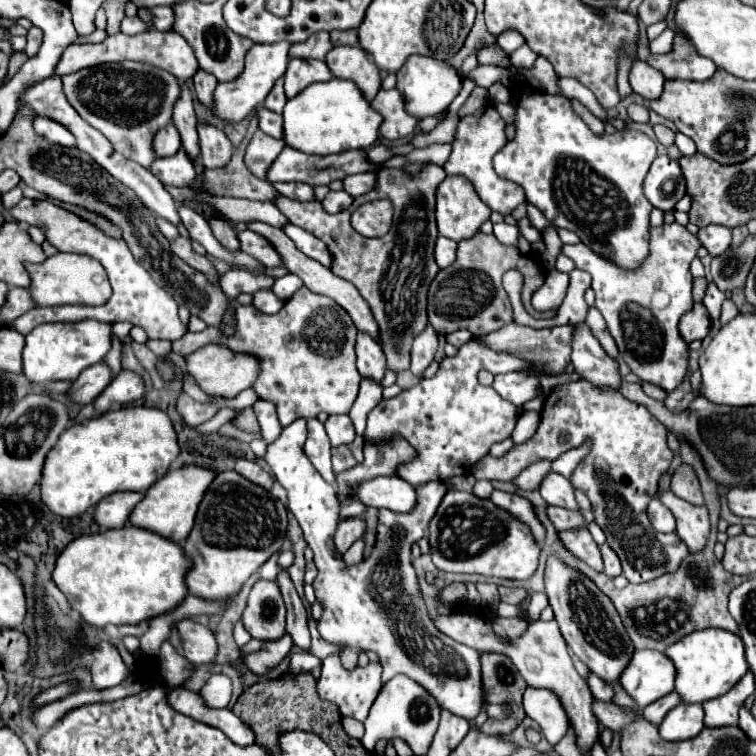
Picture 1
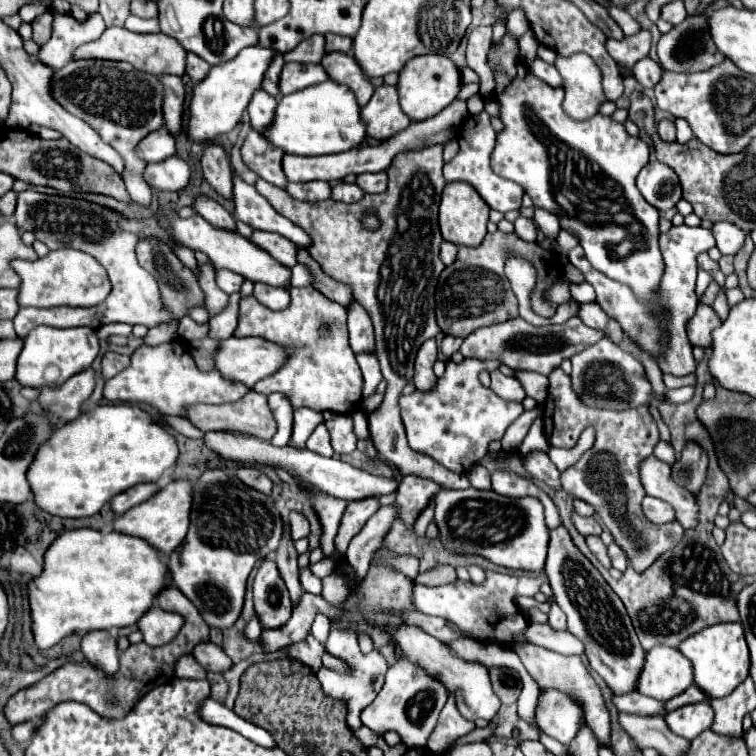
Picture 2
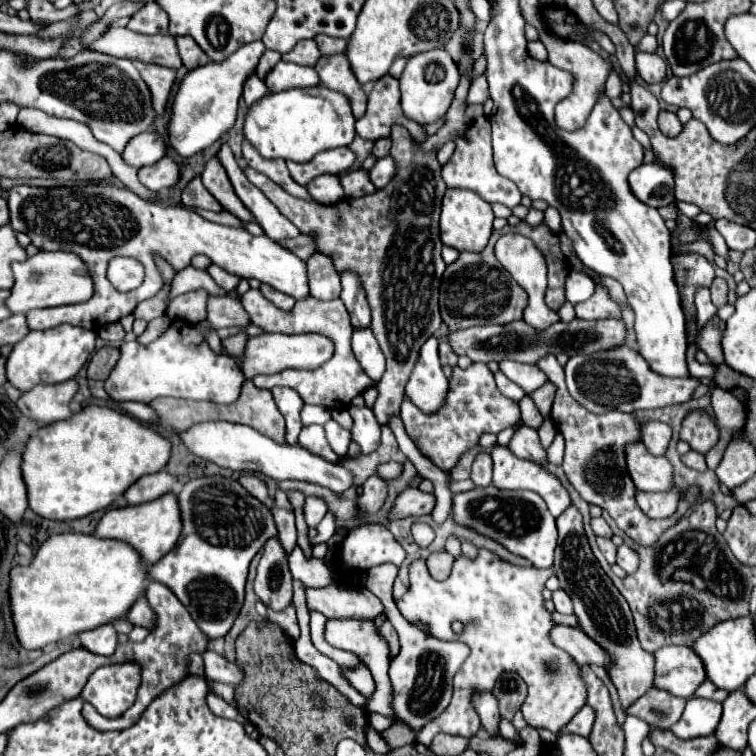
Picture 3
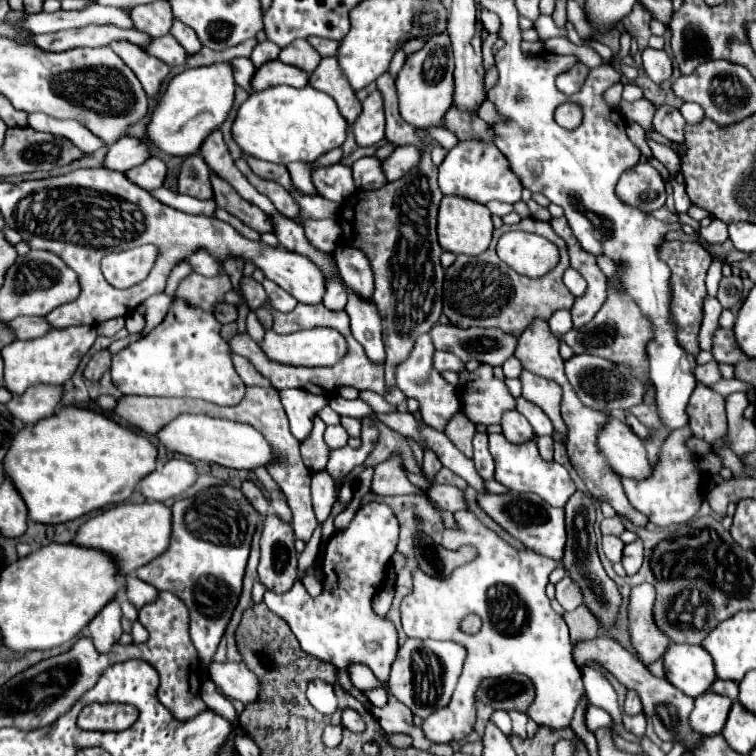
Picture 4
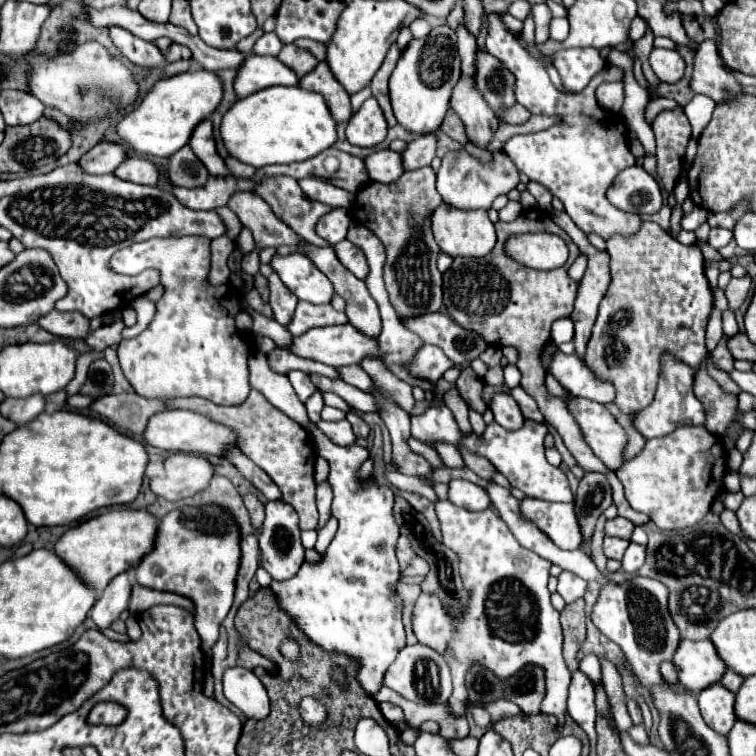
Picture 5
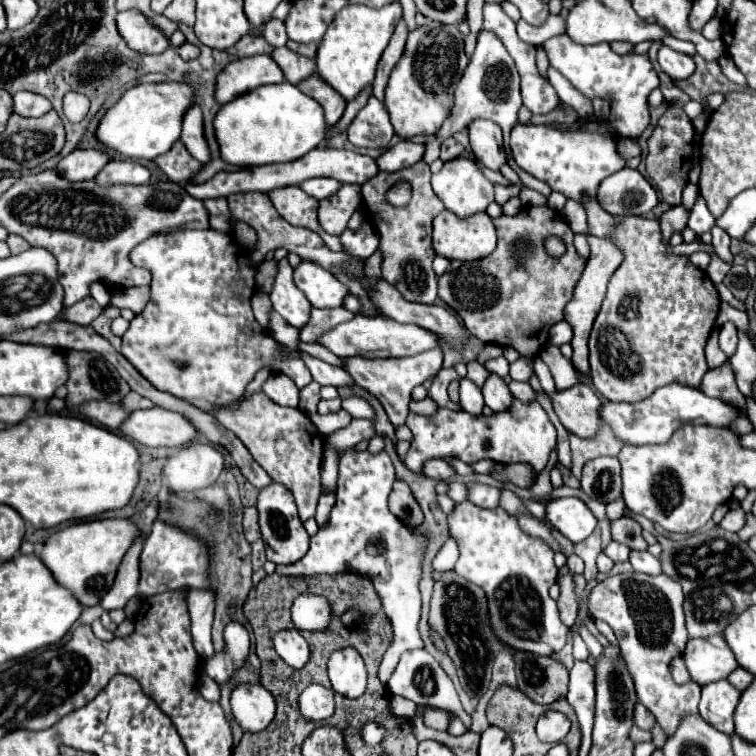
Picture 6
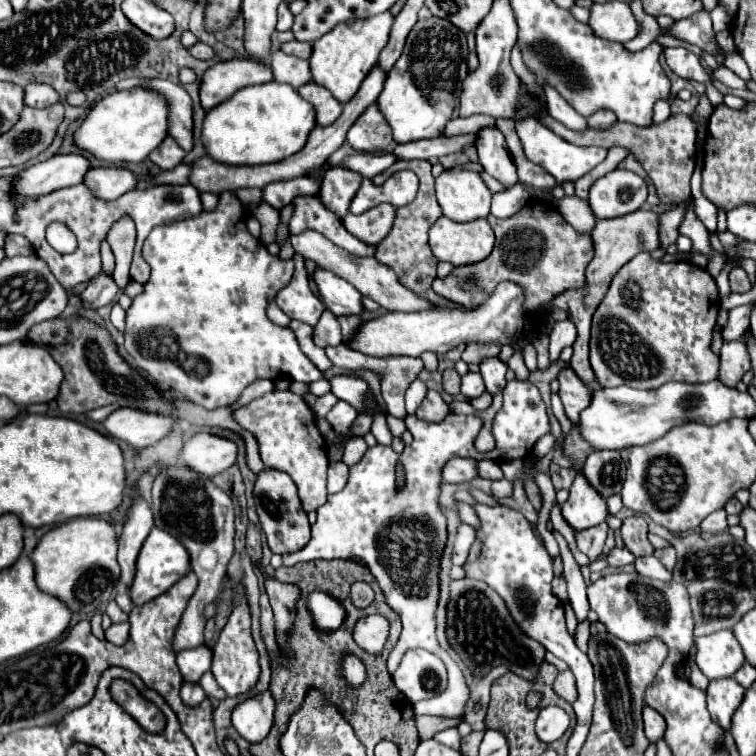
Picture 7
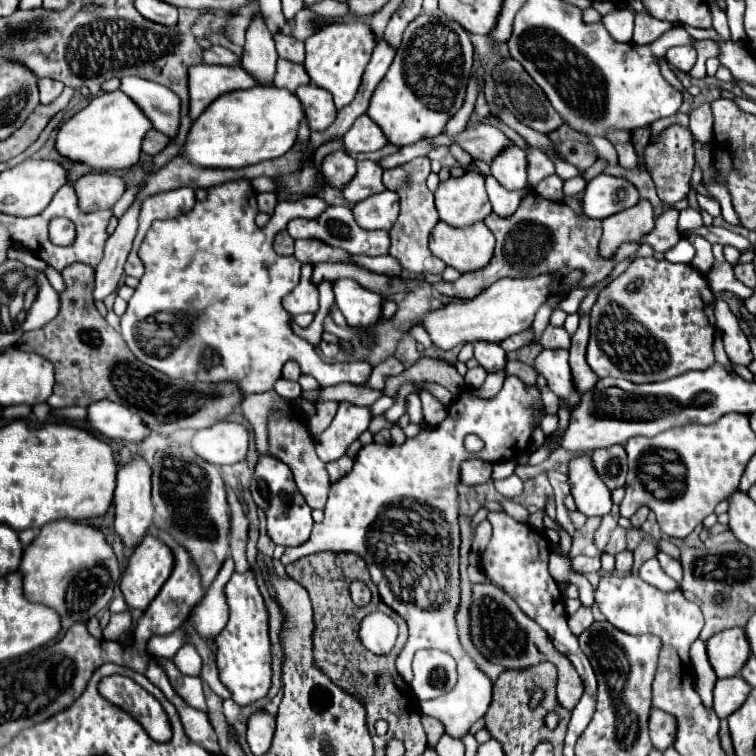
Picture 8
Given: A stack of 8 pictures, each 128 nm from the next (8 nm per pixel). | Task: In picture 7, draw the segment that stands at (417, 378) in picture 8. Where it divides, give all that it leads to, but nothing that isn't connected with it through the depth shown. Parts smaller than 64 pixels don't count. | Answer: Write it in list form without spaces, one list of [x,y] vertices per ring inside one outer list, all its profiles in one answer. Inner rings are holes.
[[[448,368],[448,370],[442,372],[442,386],[452,396],[460,394],[460,376],[458,376],[458,372],[454,368]]]

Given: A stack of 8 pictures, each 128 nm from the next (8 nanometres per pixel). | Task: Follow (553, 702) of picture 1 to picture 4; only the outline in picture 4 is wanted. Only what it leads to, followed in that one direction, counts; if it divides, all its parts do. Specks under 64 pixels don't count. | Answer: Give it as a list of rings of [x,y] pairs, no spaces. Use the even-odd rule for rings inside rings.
[[[588,706],[586,724],[588,724],[588,730],[592,730],[592,732],[598,730],[598,728],[612,728],[614,726],[612,716],[606,710],[596,708],[596,706]]]

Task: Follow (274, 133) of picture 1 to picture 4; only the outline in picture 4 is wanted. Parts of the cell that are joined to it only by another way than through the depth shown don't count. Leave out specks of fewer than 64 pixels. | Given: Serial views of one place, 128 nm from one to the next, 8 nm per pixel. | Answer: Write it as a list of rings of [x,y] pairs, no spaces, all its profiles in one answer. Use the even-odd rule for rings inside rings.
[[[232,58],[228,60],[228,64],[232,66],[234,70],[234,78],[236,78],[236,84],[240,84],[246,92],[252,94],[250,90],[250,78],[254,74],[254,64],[250,58]]]

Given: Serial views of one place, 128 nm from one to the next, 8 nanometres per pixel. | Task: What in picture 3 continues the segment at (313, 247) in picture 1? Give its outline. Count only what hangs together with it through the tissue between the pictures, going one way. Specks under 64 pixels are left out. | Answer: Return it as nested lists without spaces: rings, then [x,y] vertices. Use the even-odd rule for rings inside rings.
[[[222,144],[222,148],[218,150],[216,158],[222,162],[238,198],[242,200],[242,204],[252,212],[254,220],[264,228],[266,236],[272,238],[272,240],[292,240],[300,234],[300,230],[286,218],[282,216],[274,204],[256,188],[248,182],[248,178],[244,176],[244,172],[238,168],[236,160],[234,160],[234,154],[230,150],[228,144]]]

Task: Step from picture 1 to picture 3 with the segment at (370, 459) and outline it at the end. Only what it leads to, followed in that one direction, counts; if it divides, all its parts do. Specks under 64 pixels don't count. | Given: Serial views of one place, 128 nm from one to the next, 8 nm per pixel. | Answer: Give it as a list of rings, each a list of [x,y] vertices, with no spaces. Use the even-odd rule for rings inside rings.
[[[462,78],[452,106],[448,108],[444,126],[430,136],[426,144],[416,144],[404,126],[392,126],[390,154],[398,164],[398,172],[386,188],[380,188],[374,194],[362,198],[344,198],[334,206],[322,206],[290,196],[276,182],[268,180],[268,176],[252,168],[244,170],[246,178],[260,188],[262,194],[300,232],[312,232],[320,240],[318,252],[330,254],[338,272],[346,268],[358,272],[372,308],[372,332],[386,356],[386,372],[376,386],[378,398],[372,408],[380,424],[386,424],[390,414],[400,412],[404,384],[408,382],[408,376],[418,360],[420,346],[442,324],[438,310],[438,288],[446,264],[440,256],[442,242],[438,234],[438,218],[446,186],[440,178],[436,150],[468,130],[470,120],[464,112],[468,88],[468,78]]]

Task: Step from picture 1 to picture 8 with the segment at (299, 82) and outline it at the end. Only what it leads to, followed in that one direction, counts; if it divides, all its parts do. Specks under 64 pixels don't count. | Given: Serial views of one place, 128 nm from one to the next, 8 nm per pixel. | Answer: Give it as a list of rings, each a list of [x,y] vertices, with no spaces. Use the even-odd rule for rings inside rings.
[[[196,64],[188,68],[188,94],[190,94],[190,120],[196,120],[204,108],[214,102],[222,92],[240,88],[252,88],[252,76],[240,66],[220,68],[208,64]]]

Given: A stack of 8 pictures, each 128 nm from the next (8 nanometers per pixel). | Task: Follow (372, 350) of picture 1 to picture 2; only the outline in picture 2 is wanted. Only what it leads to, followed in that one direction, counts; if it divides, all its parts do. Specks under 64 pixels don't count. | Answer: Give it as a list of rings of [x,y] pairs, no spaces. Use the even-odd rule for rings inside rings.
[[[354,300],[348,306],[348,332],[350,332],[350,348],[354,352],[374,350],[372,320],[364,310],[364,306]]]

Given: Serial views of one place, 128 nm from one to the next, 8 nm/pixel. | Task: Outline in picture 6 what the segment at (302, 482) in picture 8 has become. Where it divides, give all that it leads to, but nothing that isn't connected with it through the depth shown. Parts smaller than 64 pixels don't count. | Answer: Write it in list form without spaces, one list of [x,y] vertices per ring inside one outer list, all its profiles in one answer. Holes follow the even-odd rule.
[[[264,392],[252,394],[238,408],[220,408],[214,412],[218,422],[232,430],[250,450],[254,460],[268,472],[276,482],[286,484],[292,490],[300,518],[306,522],[316,514],[318,496],[322,490],[322,458],[324,458],[324,436],[312,424],[306,412],[300,408],[280,406],[272,402]]]

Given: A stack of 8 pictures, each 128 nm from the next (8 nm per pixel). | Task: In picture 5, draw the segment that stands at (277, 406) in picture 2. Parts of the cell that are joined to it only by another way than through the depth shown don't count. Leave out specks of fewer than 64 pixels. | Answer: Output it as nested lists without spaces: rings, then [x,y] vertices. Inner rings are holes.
[[[314,424],[306,430],[316,444],[318,456],[330,464],[328,482],[334,490],[332,514],[338,518],[338,532],[318,562],[304,562],[296,576],[282,582],[274,580],[270,586],[280,606],[294,616],[310,640],[326,650],[344,652],[362,660],[360,684],[368,692],[378,692],[388,666],[406,646],[402,598],[396,590],[400,578],[396,542],[400,534],[394,534],[394,494],[388,486],[378,486],[374,480],[356,478],[366,460],[366,448],[358,444],[338,446]]]

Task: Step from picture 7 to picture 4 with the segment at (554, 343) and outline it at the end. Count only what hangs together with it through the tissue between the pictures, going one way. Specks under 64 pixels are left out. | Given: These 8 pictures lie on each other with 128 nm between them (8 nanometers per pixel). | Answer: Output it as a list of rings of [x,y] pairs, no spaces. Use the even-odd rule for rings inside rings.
[[[560,310],[556,314],[552,314],[552,318],[548,320],[550,324],[550,330],[556,338],[562,338],[566,332],[572,330],[572,318],[570,318],[570,312],[568,310]]]

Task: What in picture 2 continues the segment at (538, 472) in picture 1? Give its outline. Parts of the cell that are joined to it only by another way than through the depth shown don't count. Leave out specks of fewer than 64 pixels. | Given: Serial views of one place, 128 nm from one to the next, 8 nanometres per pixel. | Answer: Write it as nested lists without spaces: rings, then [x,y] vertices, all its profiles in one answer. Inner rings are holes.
[[[542,417],[537,418],[531,425],[528,434],[524,438],[520,448],[519,453],[522,456],[526,456],[534,450],[540,450],[542,452],[548,453],[549,444],[546,441],[544,435],[544,424]]]

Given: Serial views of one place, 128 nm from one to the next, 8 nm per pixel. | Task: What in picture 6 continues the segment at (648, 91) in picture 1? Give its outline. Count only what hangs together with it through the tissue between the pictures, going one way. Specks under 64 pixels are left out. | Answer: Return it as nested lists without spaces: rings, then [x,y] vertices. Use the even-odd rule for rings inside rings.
[[[662,46],[658,52],[658,62],[662,66],[662,70],[672,78],[672,80],[684,80],[688,76],[694,74],[696,64],[692,60],[692,56],[688,54],[680,54],[668,46]]]

